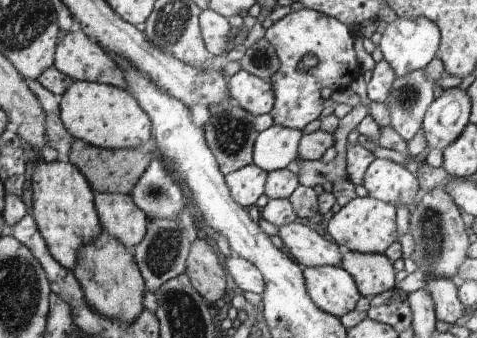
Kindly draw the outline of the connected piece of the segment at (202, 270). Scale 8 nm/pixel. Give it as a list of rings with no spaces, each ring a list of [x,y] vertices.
[[[201,236],[190,247],[188,265],[185,273],[192,286],[210,304],[225,293],[225,271],[217,257],[217,251],[209,245],[205,236]]]

